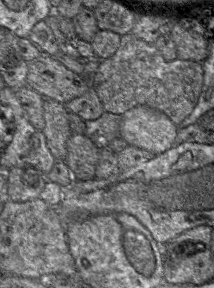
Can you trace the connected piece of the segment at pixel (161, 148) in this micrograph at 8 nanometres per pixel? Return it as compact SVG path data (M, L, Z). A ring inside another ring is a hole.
M135 106L120 117L120 136L128 145L161 154L175 145L178 126L162 111Z

